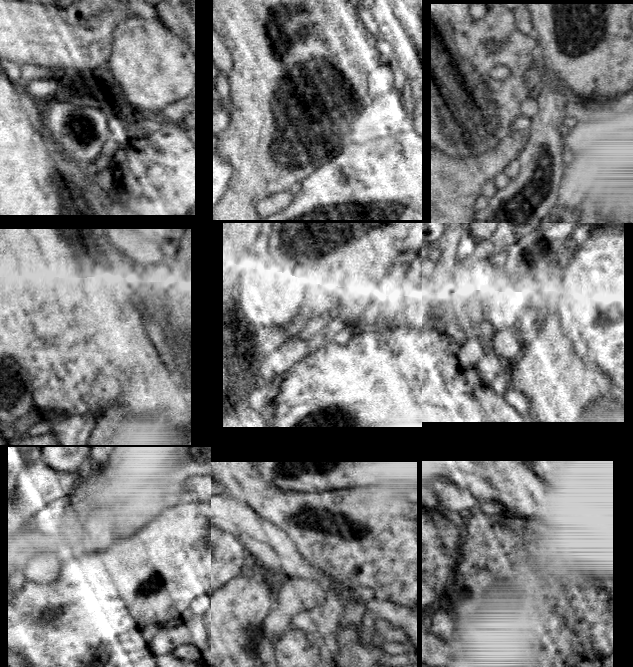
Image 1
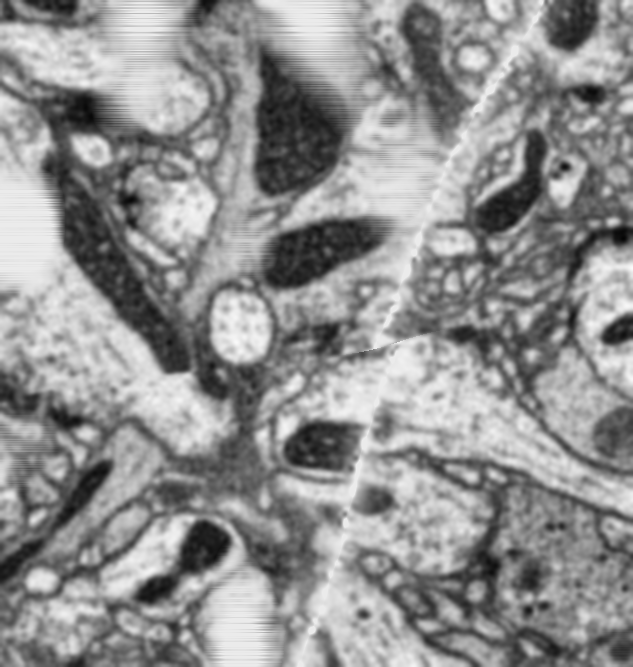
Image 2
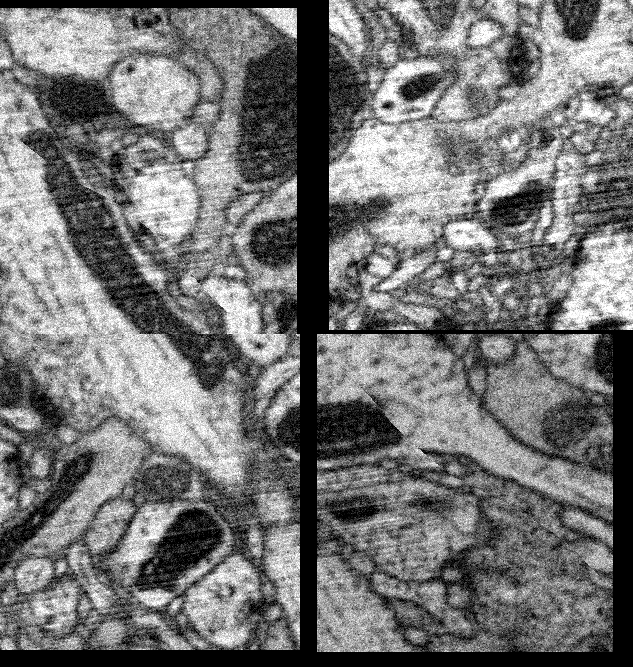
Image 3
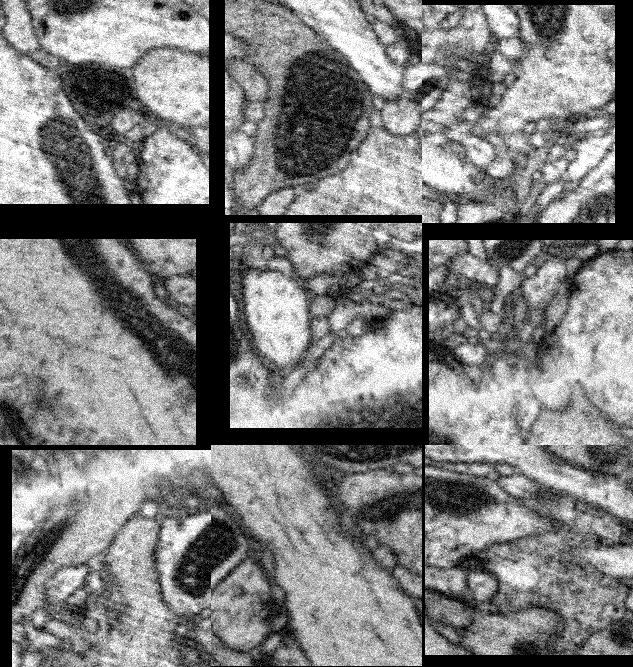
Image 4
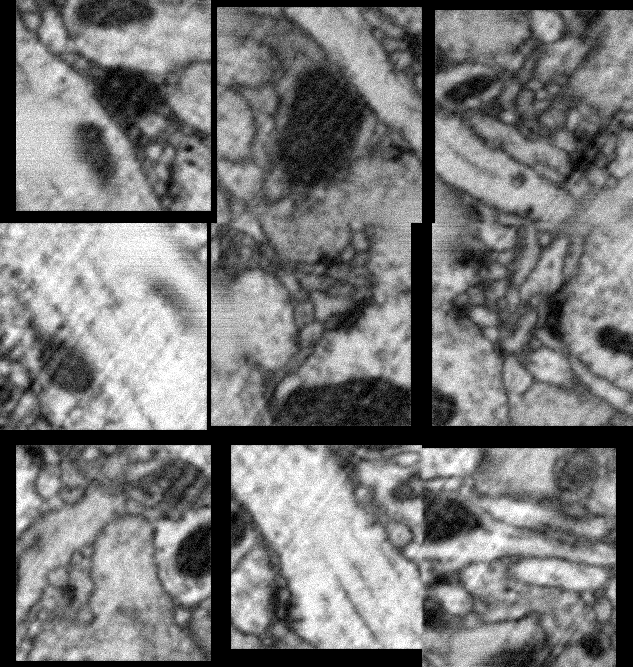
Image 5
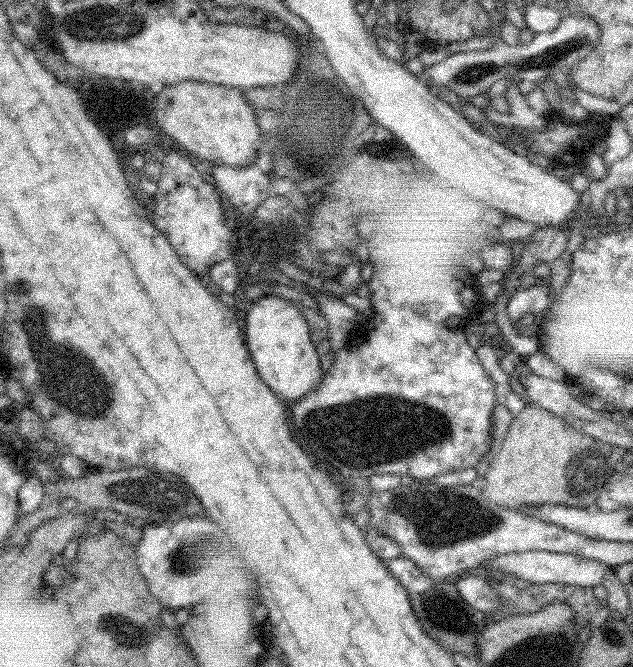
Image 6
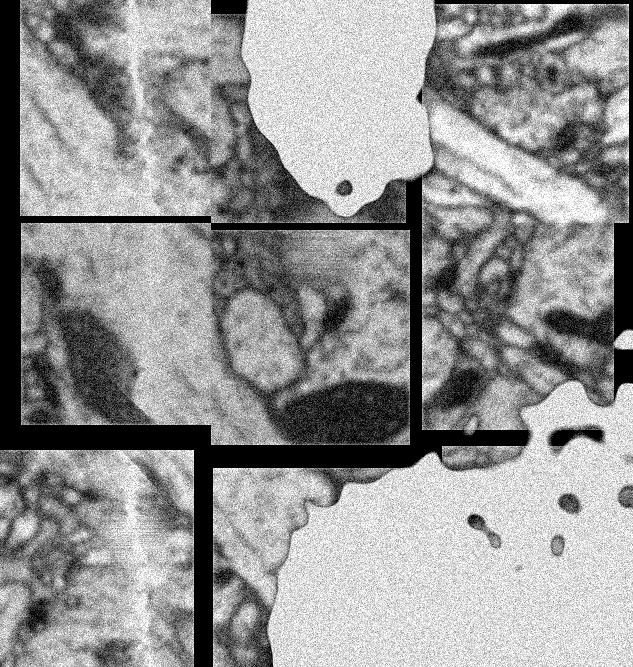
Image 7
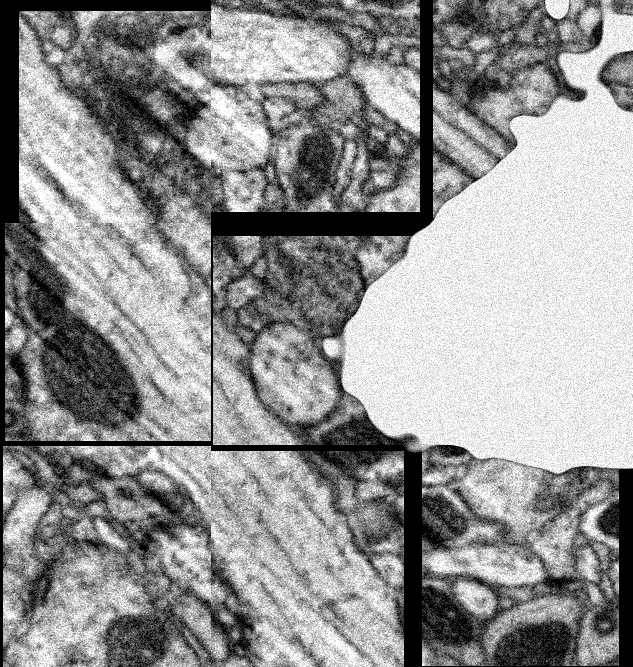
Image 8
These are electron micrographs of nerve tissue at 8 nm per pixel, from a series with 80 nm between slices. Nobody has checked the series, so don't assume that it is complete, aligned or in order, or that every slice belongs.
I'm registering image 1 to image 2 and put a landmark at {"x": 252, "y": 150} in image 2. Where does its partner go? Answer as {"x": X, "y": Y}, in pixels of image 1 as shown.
{"x": 262, "y": 134}

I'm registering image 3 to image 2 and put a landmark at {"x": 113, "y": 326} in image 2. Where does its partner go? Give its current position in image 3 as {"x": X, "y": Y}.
{"x": 122, "y": 331}

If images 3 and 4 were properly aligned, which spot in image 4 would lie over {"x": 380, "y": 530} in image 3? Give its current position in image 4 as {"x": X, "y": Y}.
{"x": 398, "y": 532}

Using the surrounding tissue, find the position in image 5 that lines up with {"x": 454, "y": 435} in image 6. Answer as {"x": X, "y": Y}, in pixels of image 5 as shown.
{"x": 463, "y": 416}

